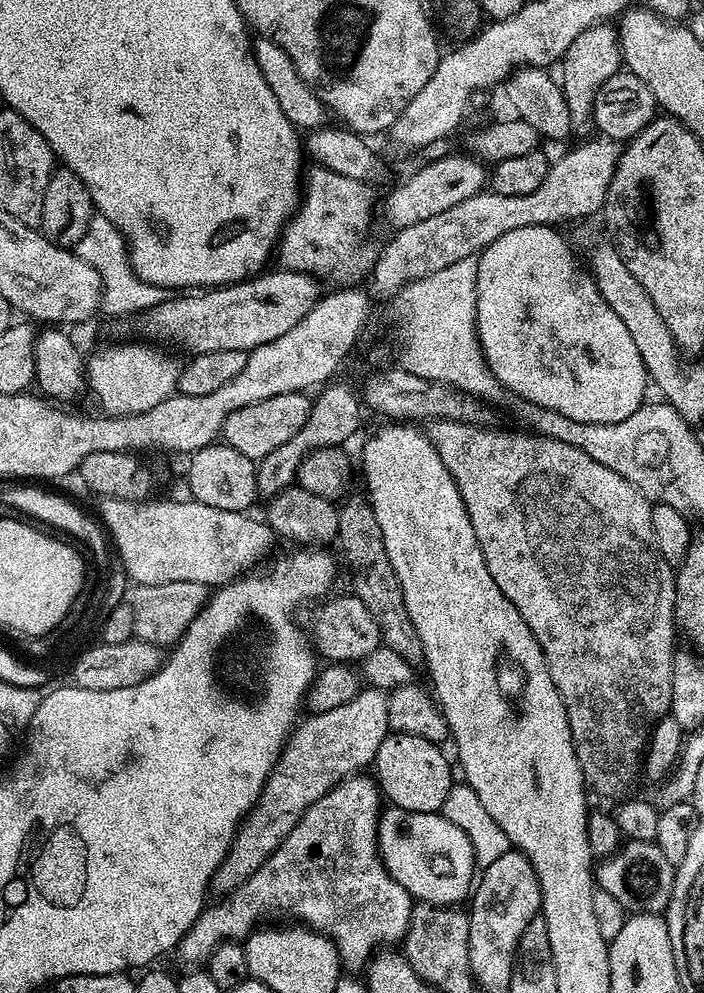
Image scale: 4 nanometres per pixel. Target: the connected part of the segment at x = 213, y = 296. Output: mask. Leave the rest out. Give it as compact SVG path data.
M268 270L241 280L239 284L225 284L223 288L210 288L199 294L176 294L173 300L161 299L146 313L148 328L157 336L157 341L173 340L178 347L185 348L188 354L210 350L242 350L250 353L266 342L274 342L274 338L282 338L286 330L294 330L294 326L298 326L298 322L310 314L322 295L321 281L317 277L306 272L275 271Z

